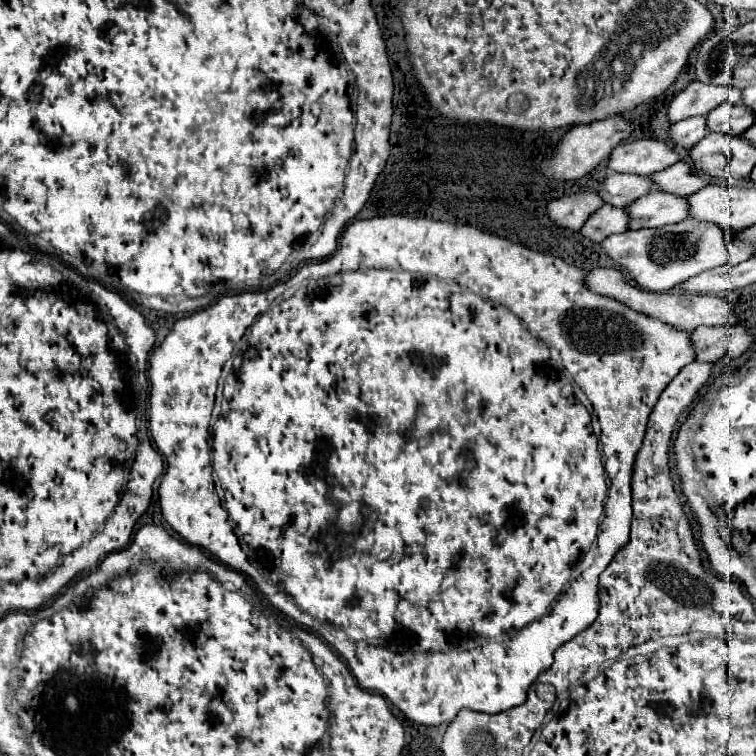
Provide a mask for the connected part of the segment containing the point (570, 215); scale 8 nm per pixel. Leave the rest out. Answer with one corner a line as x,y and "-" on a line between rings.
581,191
547,203
547,215
555,225
571,231
579,231
587,221
587,217
601,205
603,205
603,199
597,193

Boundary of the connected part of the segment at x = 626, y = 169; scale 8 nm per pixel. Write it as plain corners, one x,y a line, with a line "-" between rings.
641,139
617,145
609,157
607,167
615,173
631,173
647,177
677,161
679,155
665,143
655,139

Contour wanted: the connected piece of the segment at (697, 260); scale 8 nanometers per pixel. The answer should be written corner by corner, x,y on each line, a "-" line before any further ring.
691,219
665,225
661,229
639,229
611,235
601,243
601,249
609,259
627,269
641,289
649,291
669,291
689,277
703,273
705,269
713,269
723,263
735,265
755,253
751,247
729,247
725,231
711,223
699,223

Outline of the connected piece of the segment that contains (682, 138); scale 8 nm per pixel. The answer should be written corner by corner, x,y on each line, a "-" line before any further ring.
691,117
691,119
683,119
679,123
673,123
669,127
669,135
677,147
691,149
697,141
701,141
707,135
705,117

